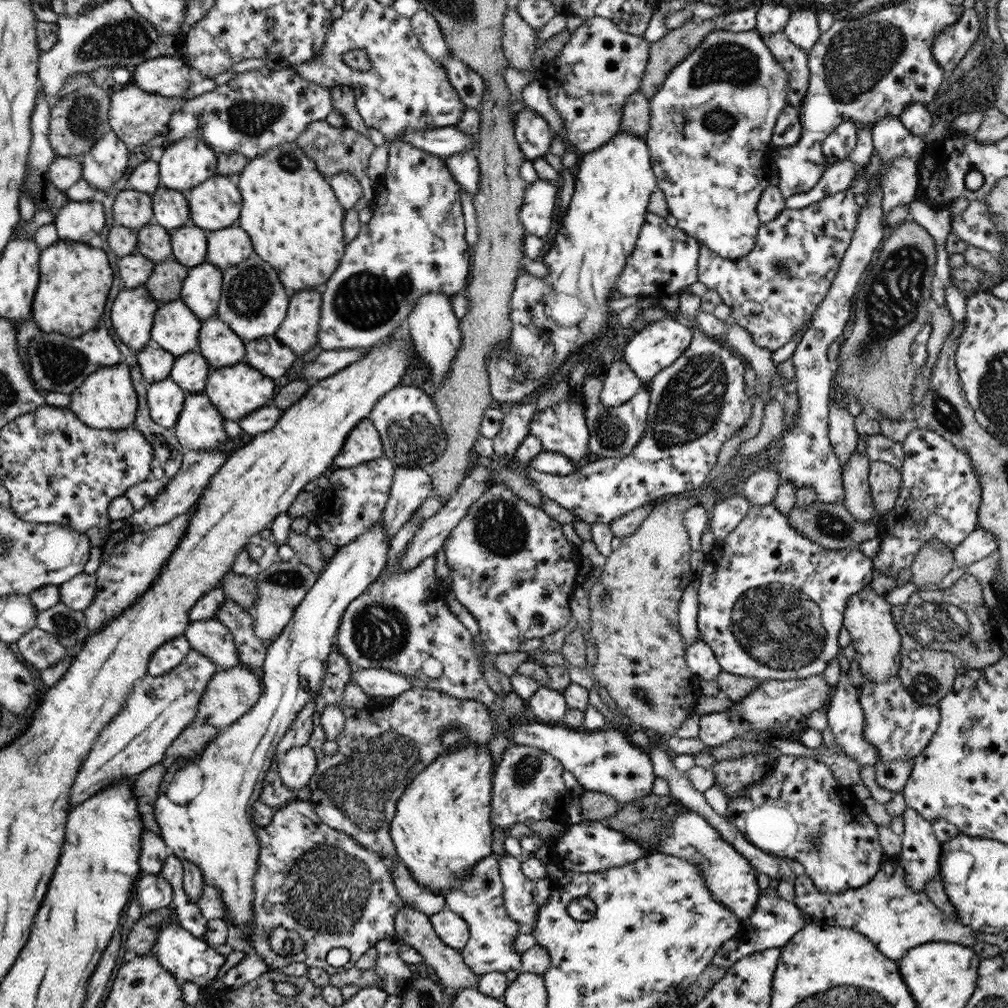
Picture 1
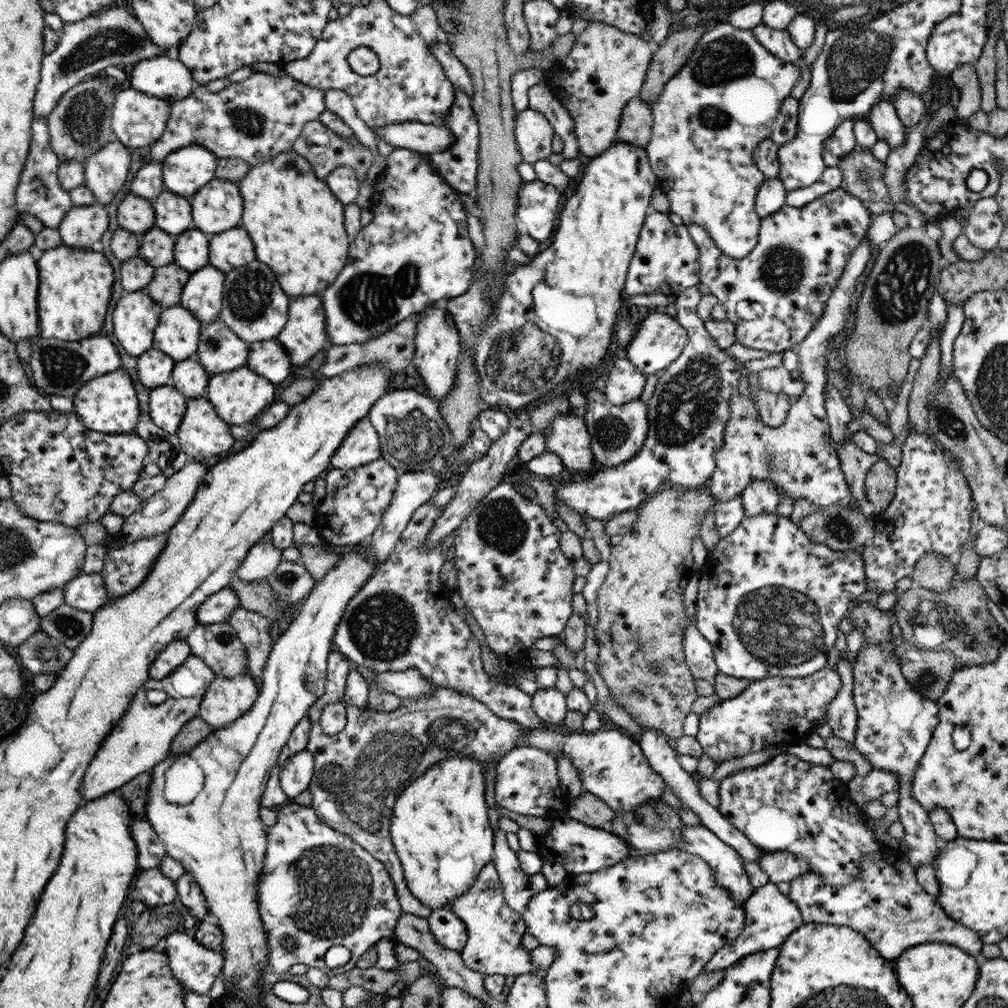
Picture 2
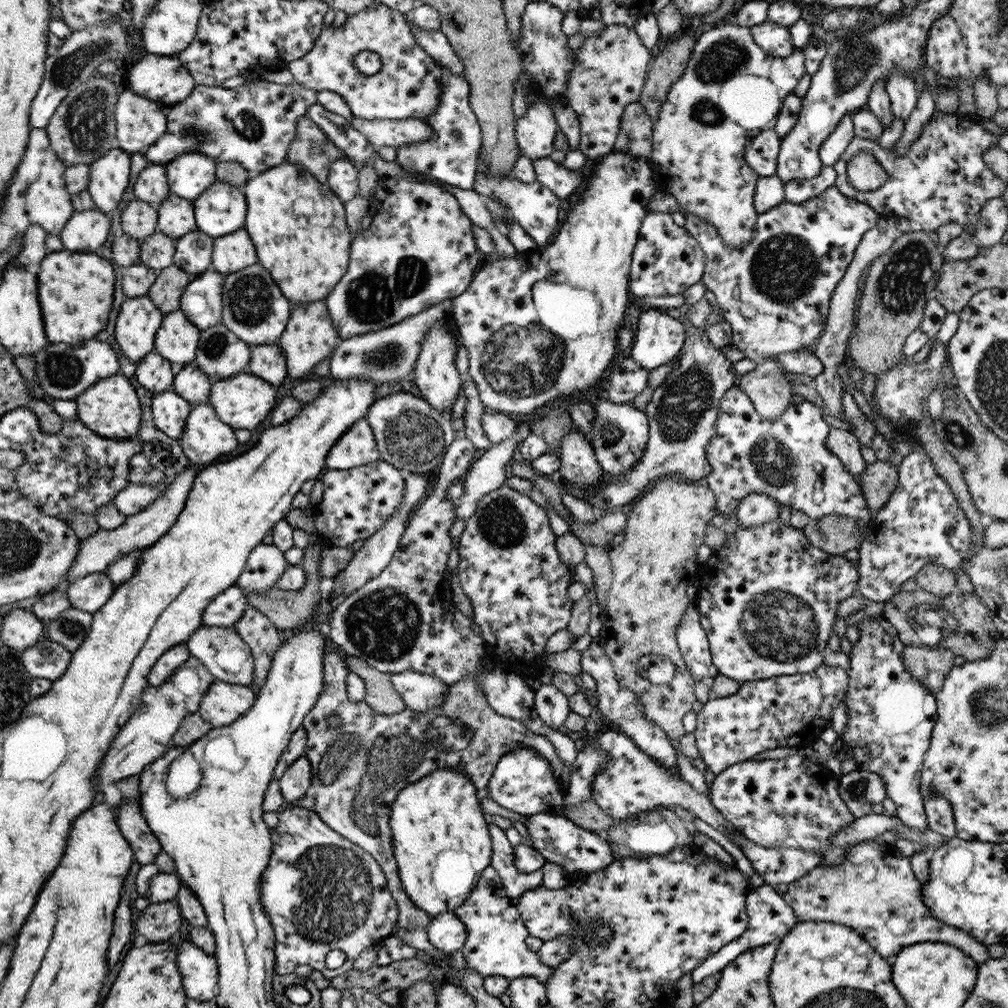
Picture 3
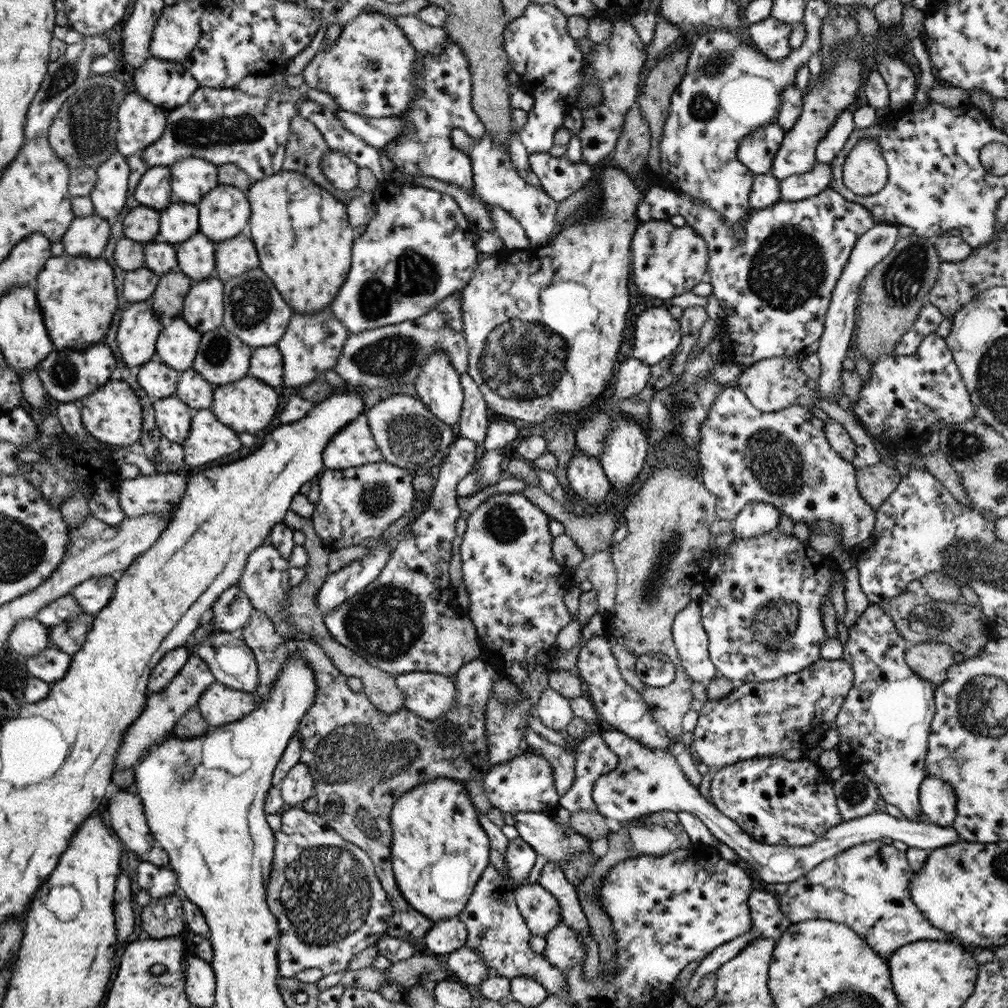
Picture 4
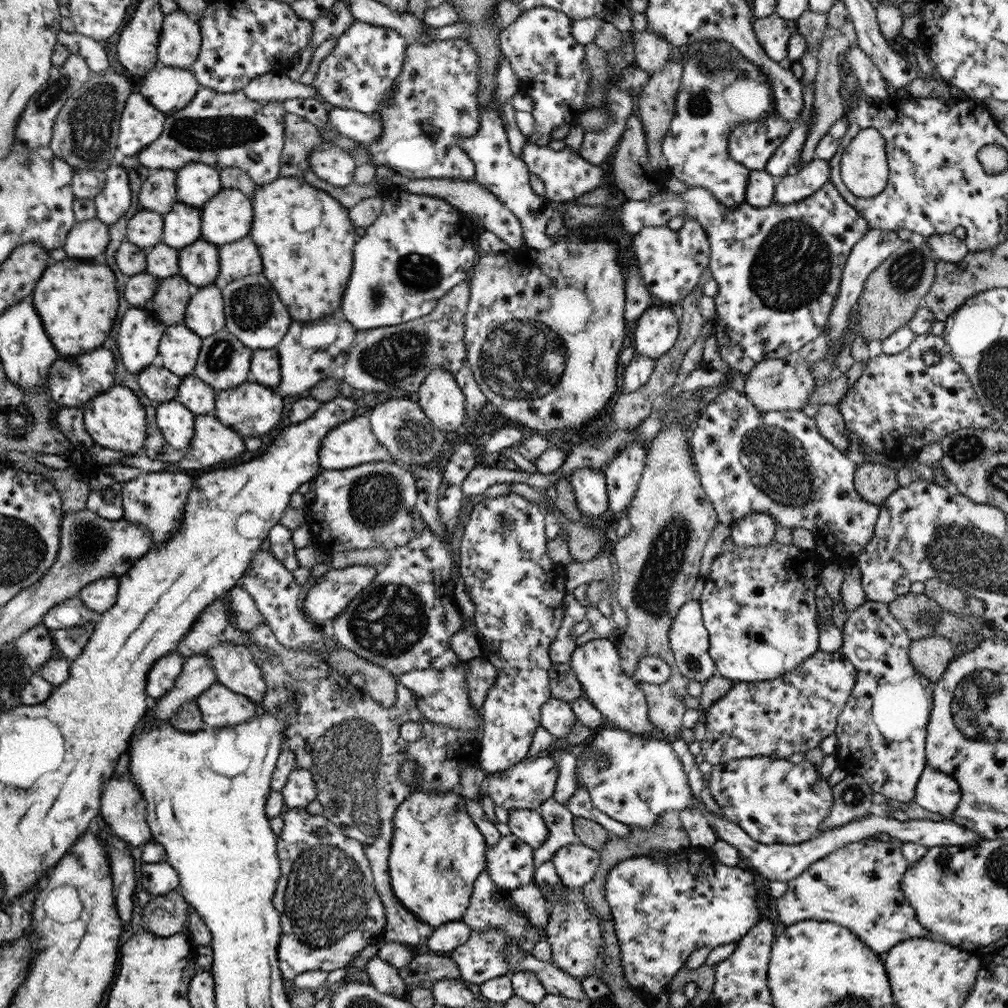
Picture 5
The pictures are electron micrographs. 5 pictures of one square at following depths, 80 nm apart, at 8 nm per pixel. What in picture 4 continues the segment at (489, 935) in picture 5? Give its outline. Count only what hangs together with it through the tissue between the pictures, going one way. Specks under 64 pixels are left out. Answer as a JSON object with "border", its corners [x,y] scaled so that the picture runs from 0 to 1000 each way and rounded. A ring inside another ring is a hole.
{"border":[[[463,937],[447,944],[442,952],[443,961],[464,979],[474,979],[489,966],[477,948]]]}

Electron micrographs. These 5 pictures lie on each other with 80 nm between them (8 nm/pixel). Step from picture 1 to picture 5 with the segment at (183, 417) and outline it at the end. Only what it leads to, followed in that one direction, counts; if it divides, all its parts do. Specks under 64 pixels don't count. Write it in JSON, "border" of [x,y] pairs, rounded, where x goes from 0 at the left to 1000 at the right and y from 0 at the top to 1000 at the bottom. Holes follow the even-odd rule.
{"border":[[[212,409],[193,413],[193,433],[178,462],[186,466],[206,464],[226,458],[244,448],[242,438],[232,426],[225,425]]]}

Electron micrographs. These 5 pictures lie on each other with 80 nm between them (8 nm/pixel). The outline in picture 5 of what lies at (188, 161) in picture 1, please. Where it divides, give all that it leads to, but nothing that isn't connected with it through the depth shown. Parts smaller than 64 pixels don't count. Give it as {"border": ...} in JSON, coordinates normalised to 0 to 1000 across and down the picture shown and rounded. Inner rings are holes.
{"border":[[[189,161],[175,169],[177,199],[200,206],[221,188],[218,169],[200,161]]]}

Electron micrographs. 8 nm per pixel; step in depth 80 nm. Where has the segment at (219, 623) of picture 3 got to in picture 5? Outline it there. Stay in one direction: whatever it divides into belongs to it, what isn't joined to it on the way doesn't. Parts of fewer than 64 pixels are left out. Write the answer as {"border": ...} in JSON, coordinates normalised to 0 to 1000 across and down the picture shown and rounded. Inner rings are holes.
{"border":[[[240,581],[230,582],[227,586],[225,592],[225,599],[231,605],[231,613],[229,613],[230,621],[234,621],[236,625],[242,626],[252,626],[252,624],[256,624],[258,620],[260,620],[263,615],[263,611],[257,606],[253,595],[249,588],[245,586],[245,584],[240,583]]]}

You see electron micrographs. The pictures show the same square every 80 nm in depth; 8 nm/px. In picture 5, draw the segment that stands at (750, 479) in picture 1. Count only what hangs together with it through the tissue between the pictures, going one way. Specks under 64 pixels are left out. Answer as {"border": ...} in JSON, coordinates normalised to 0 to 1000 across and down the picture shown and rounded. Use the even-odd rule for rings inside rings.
{"border":[[[745,508],[725,521],[725,534],[730,542],[762,542],[770,528],[770,517],[759,508]]]}

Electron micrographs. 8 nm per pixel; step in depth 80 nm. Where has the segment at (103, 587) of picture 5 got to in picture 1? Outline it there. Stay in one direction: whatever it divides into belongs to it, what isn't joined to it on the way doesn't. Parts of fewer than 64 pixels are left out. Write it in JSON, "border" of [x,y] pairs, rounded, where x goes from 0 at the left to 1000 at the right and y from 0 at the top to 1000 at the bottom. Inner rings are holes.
{"border":[[[84,567],[60,581],[60,598],[74,606],[83,606],[96,591],[96,571]]]}

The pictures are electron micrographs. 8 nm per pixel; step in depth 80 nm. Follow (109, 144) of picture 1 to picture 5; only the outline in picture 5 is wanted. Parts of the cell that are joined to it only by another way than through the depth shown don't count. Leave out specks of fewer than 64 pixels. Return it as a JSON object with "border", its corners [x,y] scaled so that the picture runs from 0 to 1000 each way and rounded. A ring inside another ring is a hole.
{"border":[[[114,160],[105,169],[105,183],[101,190],[93,196],[96,217],[109,223],[117,220],[119,214],[129,206],[129,185],[127,173],[121,164]]]}

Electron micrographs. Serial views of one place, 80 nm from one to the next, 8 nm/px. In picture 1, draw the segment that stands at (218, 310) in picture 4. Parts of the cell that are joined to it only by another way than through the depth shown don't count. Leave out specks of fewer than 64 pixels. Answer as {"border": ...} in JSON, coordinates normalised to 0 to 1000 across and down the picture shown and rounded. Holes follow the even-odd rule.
{"border":[[[203,259],[188,266],[181,286],[181,298],[201,319],[213,313],[218,300],[221,268]]]}

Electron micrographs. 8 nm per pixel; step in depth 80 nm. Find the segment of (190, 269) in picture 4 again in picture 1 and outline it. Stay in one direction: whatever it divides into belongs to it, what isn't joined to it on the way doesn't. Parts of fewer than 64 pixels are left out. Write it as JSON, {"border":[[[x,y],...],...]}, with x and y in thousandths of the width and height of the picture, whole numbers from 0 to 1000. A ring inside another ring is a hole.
{"border":[[[190,222],[170,230],[172,254],[188,266],[205,258],[205,229]]]}

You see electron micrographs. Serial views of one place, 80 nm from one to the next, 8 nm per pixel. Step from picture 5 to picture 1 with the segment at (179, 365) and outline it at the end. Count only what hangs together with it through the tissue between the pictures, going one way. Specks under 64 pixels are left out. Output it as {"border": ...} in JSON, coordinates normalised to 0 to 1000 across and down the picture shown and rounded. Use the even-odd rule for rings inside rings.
{"border":[[[181,297],[165,300],[156,310],[151,324],[151,341],[177,355],[196,346],[199,325],[197,313]]]}

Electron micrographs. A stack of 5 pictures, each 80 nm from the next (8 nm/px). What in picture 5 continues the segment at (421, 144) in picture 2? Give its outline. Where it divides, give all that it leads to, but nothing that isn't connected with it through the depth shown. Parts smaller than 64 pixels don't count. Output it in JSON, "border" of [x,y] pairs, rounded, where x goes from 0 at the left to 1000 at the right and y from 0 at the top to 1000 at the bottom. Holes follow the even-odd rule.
{"border":[[[331,106],[325,112],[324,126],[318,130],[321,140],[342,135],[357,144],[371,143],[378,134],[376,117],[352,109]]]}

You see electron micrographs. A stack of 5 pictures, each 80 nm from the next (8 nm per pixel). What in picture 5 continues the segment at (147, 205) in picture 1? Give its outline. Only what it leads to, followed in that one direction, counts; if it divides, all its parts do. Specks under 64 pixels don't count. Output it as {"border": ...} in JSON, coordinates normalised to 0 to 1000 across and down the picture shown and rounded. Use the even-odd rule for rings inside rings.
{"border":[[[141,207],[126,222],[126,238],[141,247],[148,248],[162,240],[162,213]]]}

